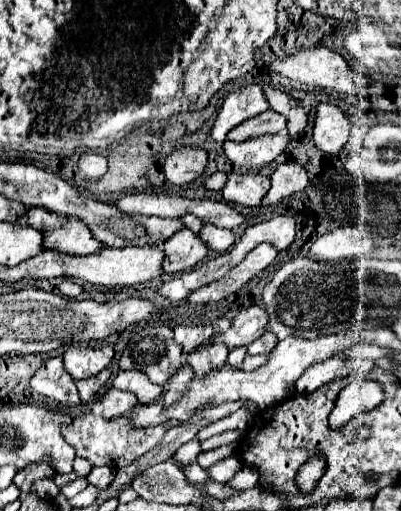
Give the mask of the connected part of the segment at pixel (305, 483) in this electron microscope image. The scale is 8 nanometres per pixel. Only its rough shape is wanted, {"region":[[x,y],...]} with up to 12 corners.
{"region":[[313,456],[297,472],[301,494],[315,490],[325,472],[325,458]]}

